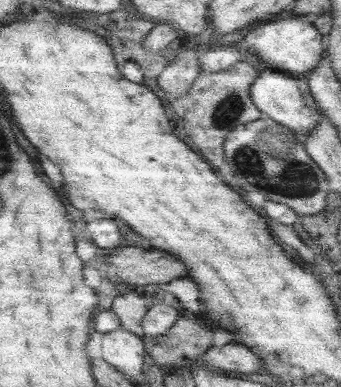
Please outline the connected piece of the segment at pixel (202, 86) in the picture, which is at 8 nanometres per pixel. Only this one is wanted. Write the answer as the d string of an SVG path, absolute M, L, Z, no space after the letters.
M241 59L219 73L199 73L199 77L191 83L185 95L167 95L169 105L173 113L181 119L183 131L189 137L191 145L211 167L225 165L223 141L229 135L229 131L233 131L237 125L245 125L261 117L261 111L249 99L249 87L253 85L257 73L259 71L255 67L247 65Z

